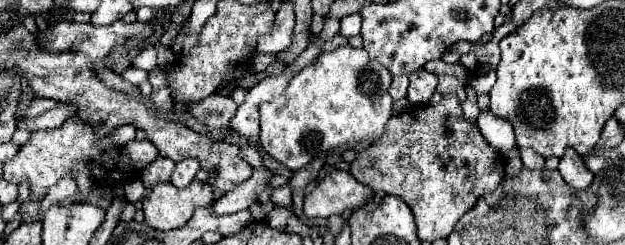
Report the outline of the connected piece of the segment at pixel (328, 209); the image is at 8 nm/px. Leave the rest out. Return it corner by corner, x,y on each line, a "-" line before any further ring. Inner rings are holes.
332,171
318,183
312,193
306,195
304,215
328,219
332,215
342,215
346,209
356,209
372,197
374,193
360,185
350,173

